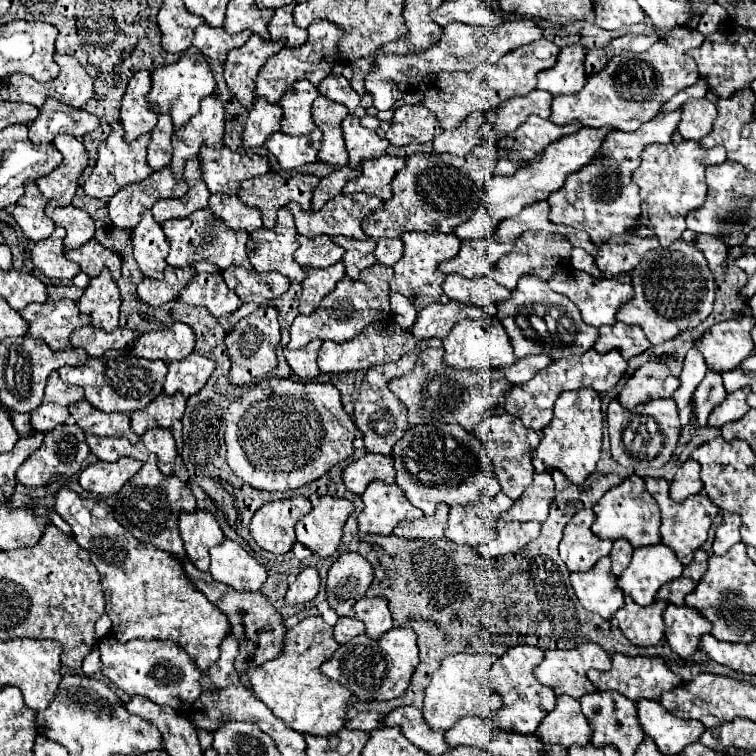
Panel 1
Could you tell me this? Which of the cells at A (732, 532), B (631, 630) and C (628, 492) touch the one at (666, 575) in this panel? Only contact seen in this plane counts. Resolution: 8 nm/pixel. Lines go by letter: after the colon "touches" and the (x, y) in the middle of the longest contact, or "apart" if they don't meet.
A: apart
B: touches (639, 603)
C: touches (647, 546)

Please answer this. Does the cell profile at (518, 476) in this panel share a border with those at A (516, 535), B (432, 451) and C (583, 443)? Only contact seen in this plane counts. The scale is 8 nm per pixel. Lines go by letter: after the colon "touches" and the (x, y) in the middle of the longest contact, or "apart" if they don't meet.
A: apart
B: touches (496, 477)
C: touches (536, 446)

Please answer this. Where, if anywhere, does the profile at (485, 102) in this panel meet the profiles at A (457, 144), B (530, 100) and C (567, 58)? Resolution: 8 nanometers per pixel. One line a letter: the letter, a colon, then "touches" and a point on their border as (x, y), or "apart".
A: touches (462, 122)
B: touches (515, 96)
C: touches (546, 68)

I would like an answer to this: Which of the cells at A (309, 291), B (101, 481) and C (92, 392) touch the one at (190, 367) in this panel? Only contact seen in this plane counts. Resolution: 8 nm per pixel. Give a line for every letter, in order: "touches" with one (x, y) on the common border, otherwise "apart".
A: apart
B: apart
C: touches (164, 379)

